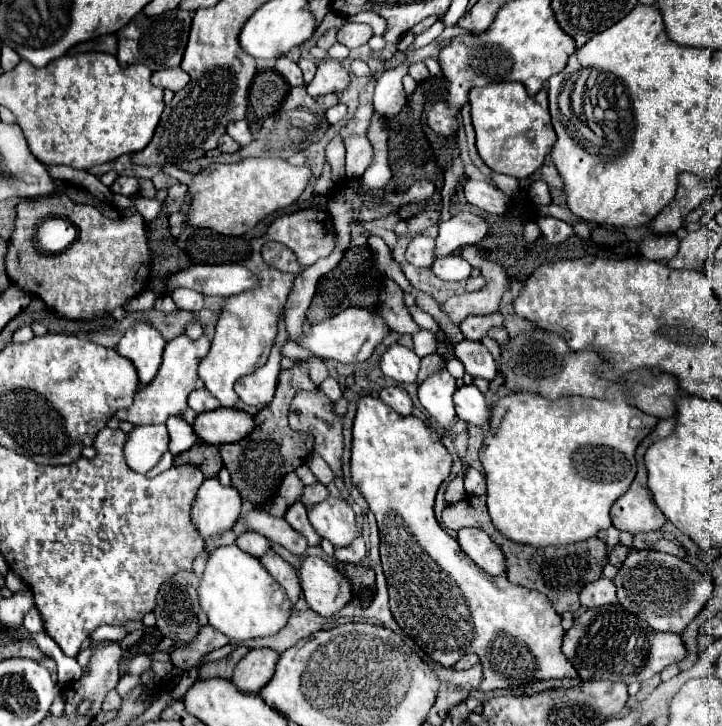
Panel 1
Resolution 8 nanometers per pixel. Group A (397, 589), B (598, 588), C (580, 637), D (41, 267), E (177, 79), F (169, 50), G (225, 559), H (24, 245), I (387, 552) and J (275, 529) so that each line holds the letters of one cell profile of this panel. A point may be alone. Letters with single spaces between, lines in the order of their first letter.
A I
B
C
D H
E
F
G
J

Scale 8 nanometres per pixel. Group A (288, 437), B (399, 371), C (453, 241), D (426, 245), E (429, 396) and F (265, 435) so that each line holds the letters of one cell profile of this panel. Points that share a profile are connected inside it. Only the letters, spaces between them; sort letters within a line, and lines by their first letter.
A F
B
C
D
E

